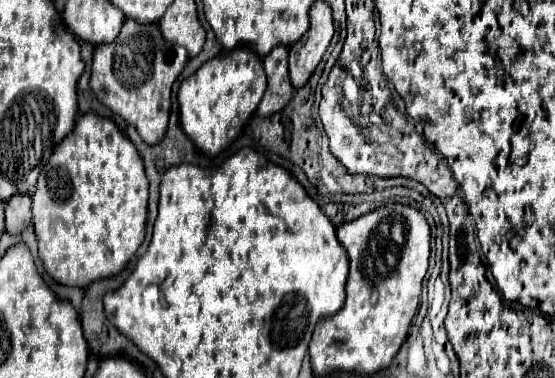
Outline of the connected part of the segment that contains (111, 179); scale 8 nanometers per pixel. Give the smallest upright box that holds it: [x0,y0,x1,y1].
[33,113,149,289]

